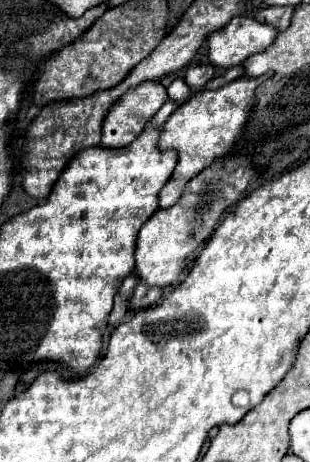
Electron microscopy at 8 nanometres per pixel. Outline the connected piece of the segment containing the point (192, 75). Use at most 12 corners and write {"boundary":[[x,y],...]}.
{"boundary":[[211,64],[191,66],[185,82],[191,90],[201,90],[215,76]]}

